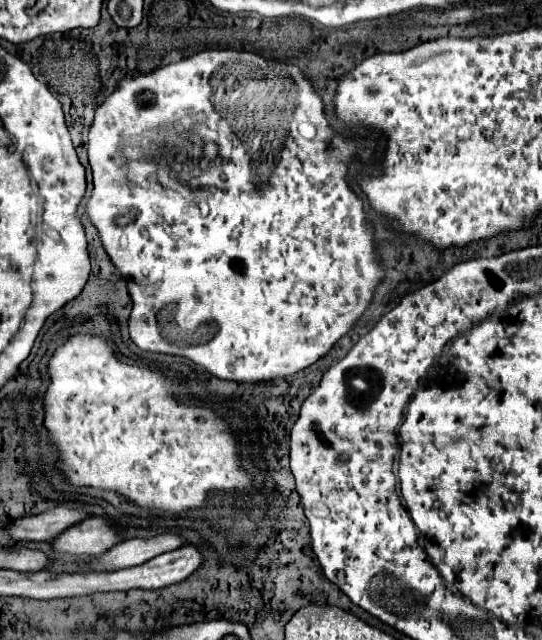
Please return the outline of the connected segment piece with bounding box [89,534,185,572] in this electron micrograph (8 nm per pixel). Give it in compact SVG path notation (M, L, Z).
M159 534L153 538L133 538L113 546L109 552L99 556L97 560L91 562L89 572L109 572L109 570L121 570L121 568L131 568L139 566L159 554L177 550L185 544L185 540L177 534Z

